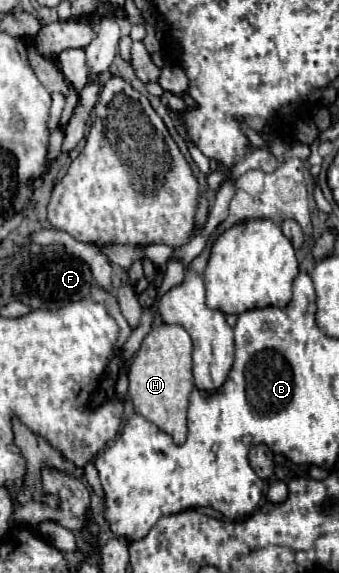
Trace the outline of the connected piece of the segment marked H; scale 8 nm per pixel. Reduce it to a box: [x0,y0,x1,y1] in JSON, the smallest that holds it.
[129,325,191,443]

